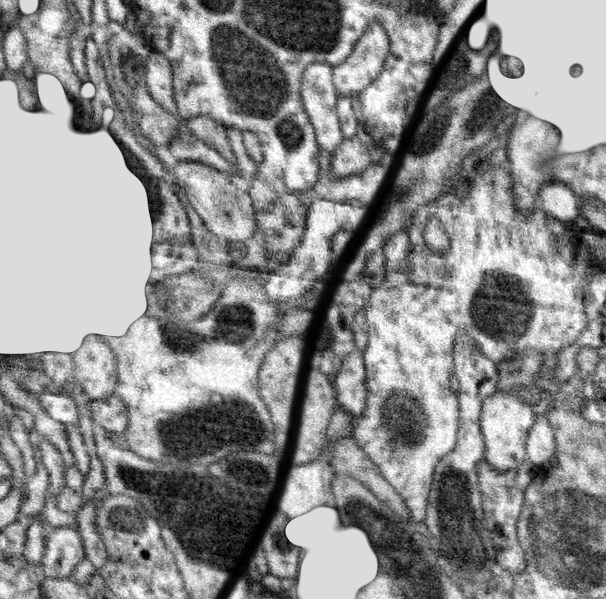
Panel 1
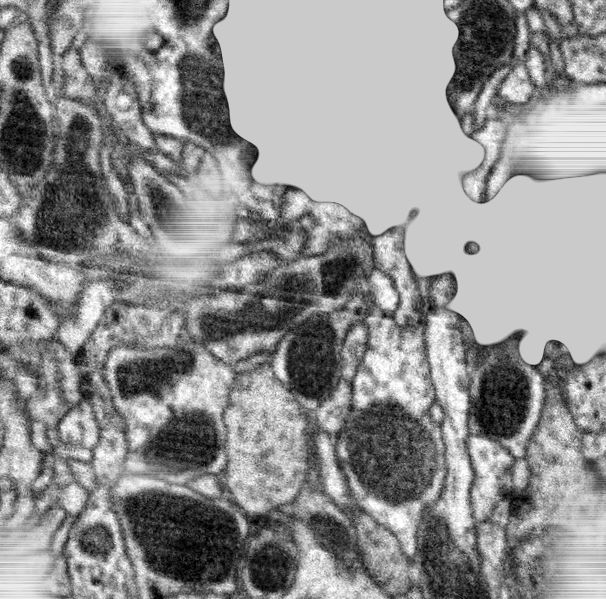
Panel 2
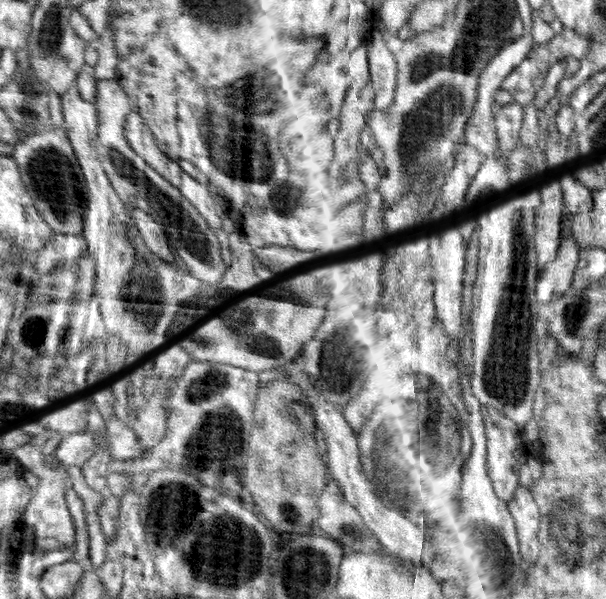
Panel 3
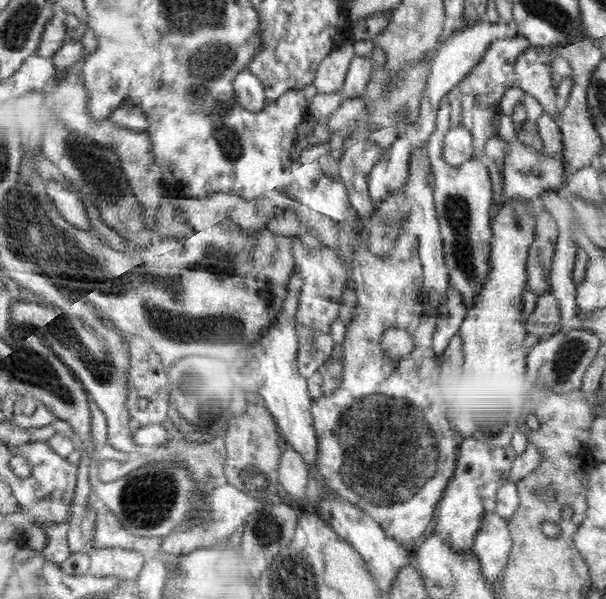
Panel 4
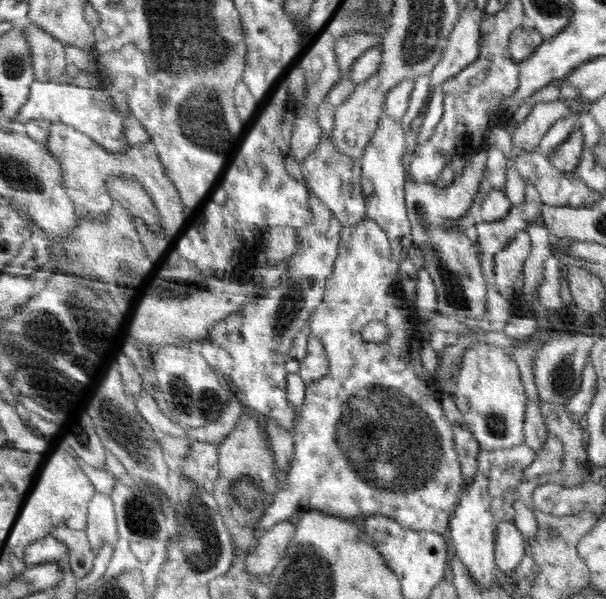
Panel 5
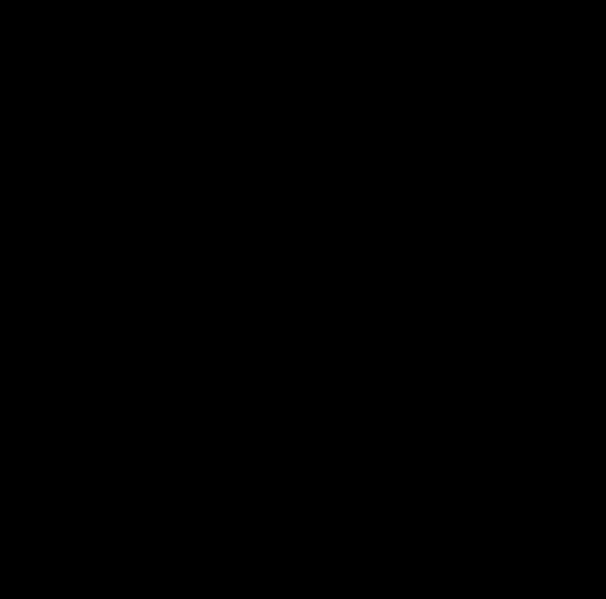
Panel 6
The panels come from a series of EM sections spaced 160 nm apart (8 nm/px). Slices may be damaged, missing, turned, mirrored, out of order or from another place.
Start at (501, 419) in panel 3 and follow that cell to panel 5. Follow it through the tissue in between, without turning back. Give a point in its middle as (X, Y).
(488, 501)

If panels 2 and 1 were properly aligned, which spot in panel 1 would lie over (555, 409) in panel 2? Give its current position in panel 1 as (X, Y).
(576, 375)

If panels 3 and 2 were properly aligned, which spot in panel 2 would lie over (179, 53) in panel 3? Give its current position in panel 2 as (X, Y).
(167, 11)

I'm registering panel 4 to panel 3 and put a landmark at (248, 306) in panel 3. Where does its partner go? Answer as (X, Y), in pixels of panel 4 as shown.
(221, 290)

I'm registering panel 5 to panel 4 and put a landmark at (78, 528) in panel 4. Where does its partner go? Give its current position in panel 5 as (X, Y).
(86, 524)

